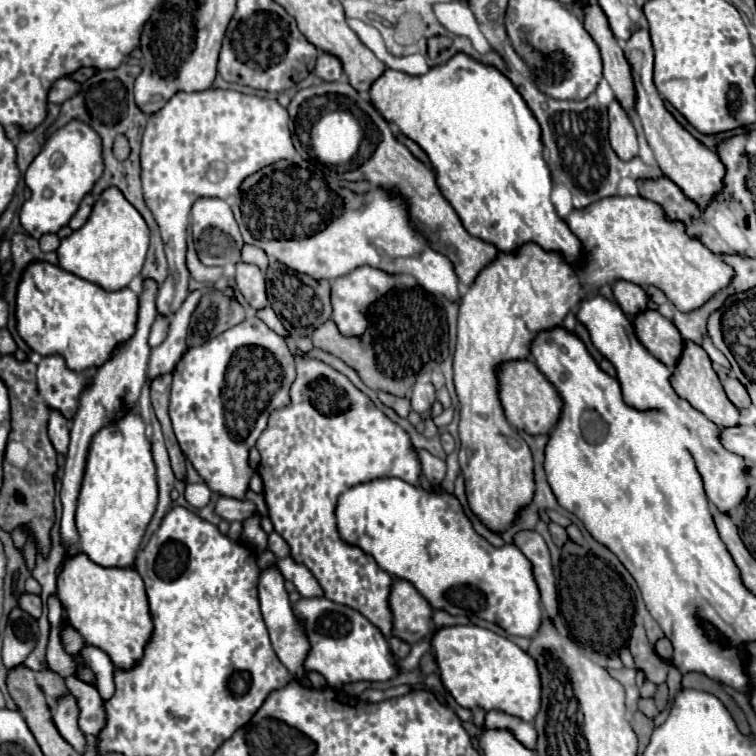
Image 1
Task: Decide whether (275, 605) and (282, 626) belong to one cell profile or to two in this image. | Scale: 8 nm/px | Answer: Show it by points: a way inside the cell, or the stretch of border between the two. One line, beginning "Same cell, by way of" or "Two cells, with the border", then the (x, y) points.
Same cell, by way of (280, 615)

